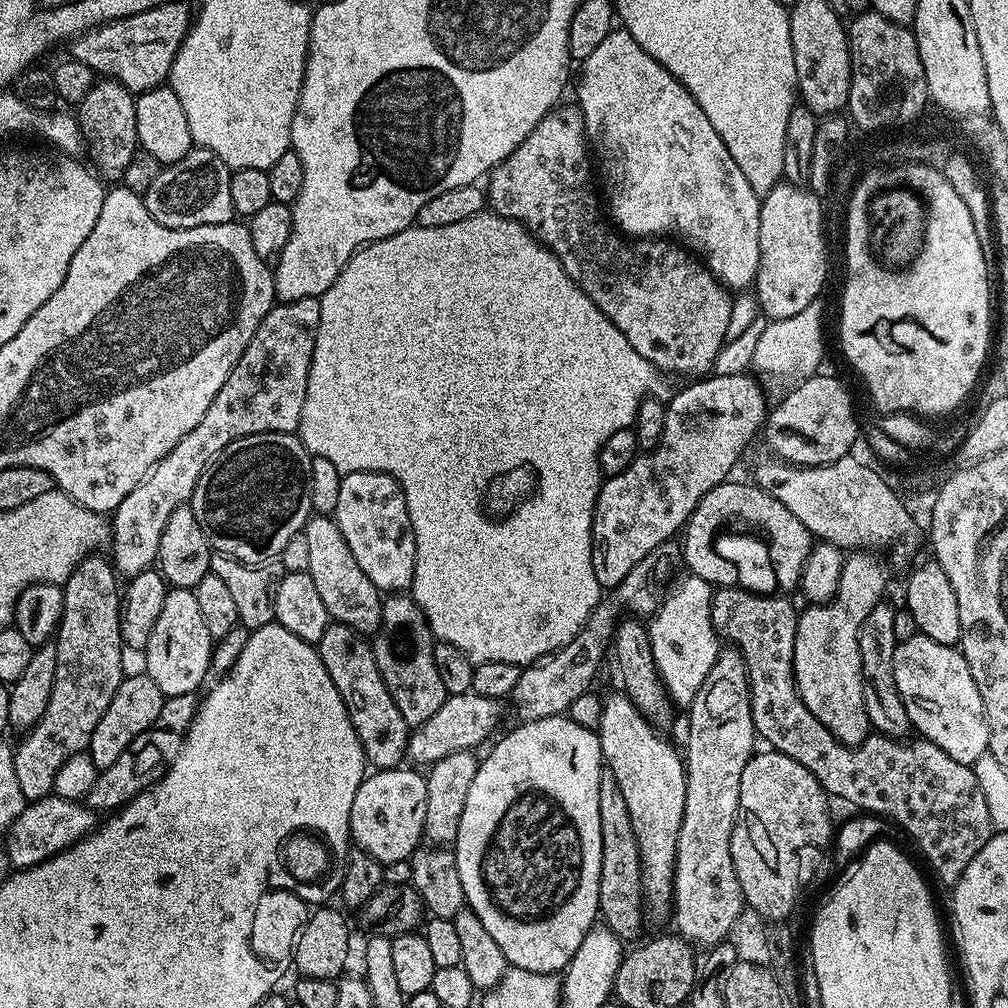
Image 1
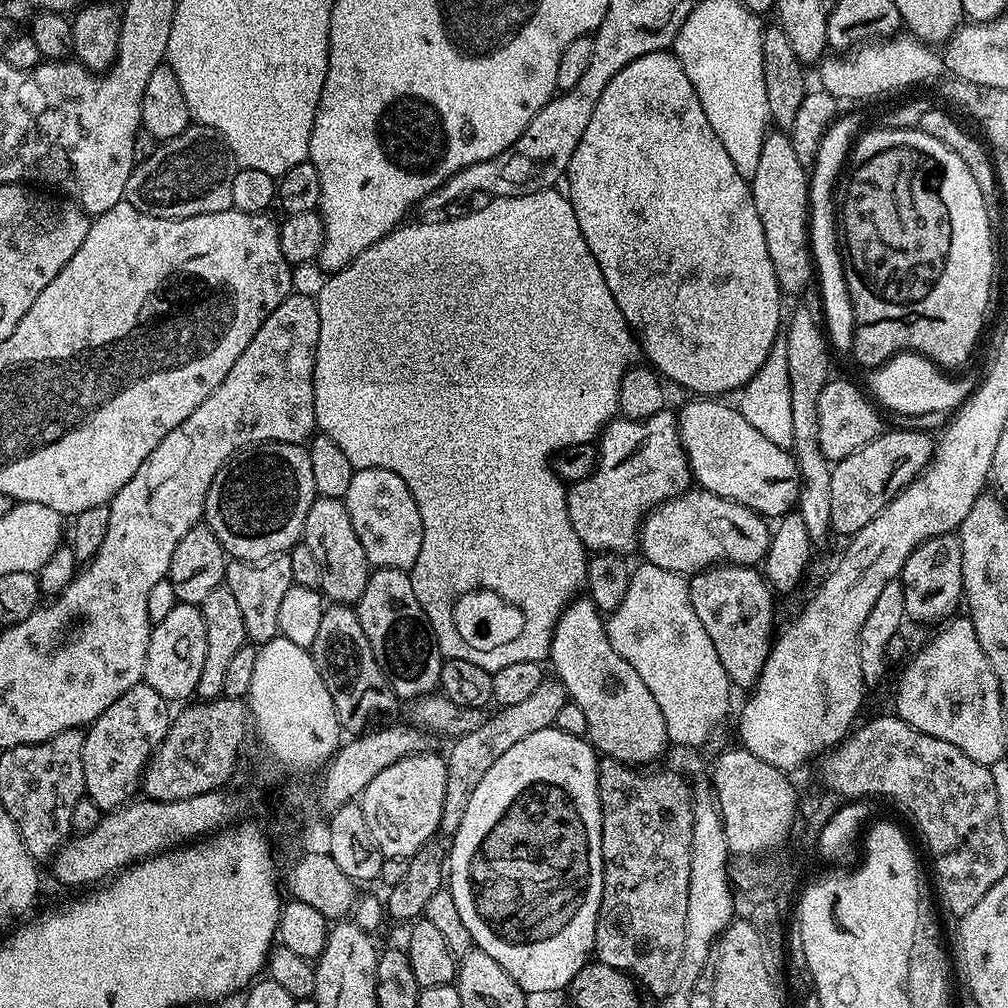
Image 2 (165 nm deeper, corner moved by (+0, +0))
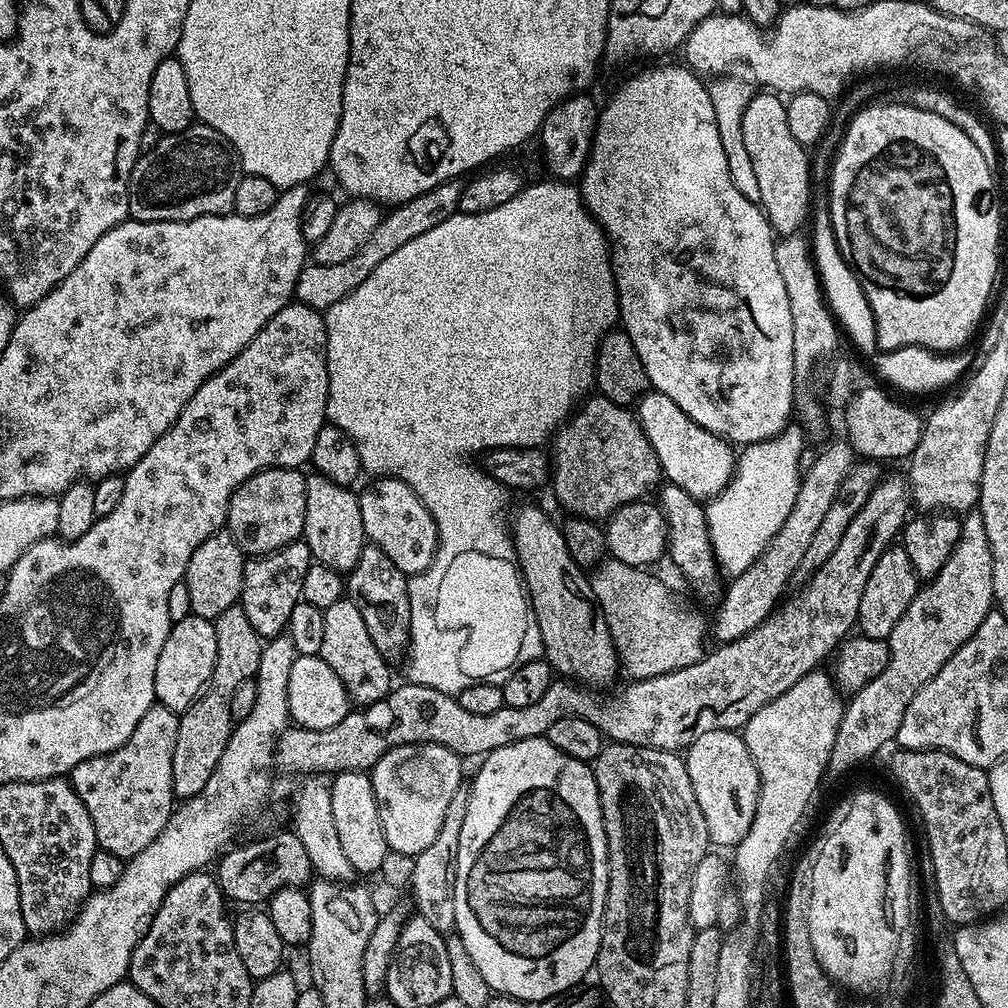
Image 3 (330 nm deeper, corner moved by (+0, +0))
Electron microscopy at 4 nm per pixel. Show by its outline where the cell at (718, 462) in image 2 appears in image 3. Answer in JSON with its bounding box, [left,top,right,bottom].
[634,390,738,502]

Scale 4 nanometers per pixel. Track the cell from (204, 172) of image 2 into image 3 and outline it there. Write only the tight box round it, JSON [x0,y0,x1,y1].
[128,122,241,222]

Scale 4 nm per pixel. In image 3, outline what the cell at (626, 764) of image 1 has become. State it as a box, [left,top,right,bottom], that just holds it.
[510,504,618,686]

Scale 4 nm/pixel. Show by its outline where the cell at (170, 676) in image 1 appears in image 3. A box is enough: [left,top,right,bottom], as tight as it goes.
[154,614,218,714]

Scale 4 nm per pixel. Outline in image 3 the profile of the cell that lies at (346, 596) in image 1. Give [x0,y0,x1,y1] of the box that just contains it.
[302,474,366,574]

